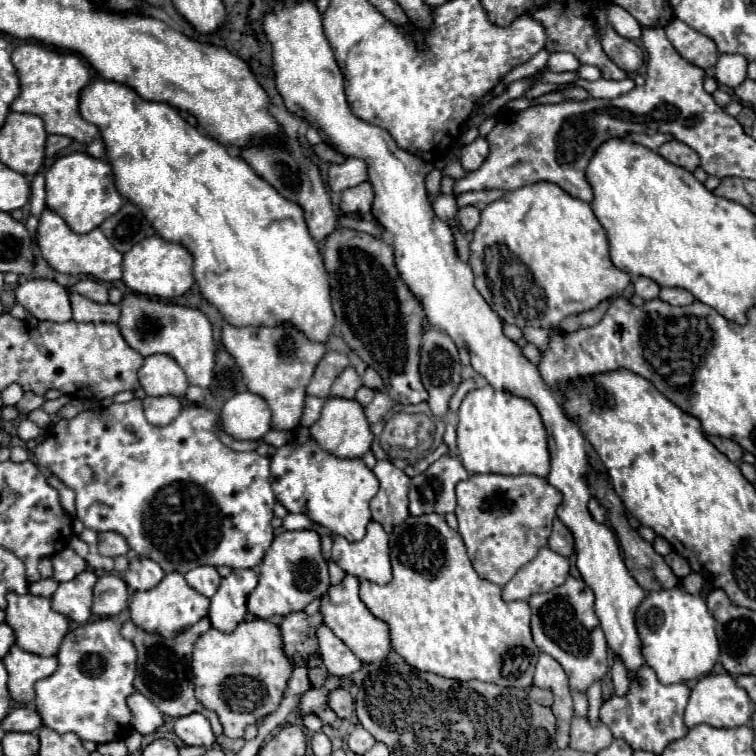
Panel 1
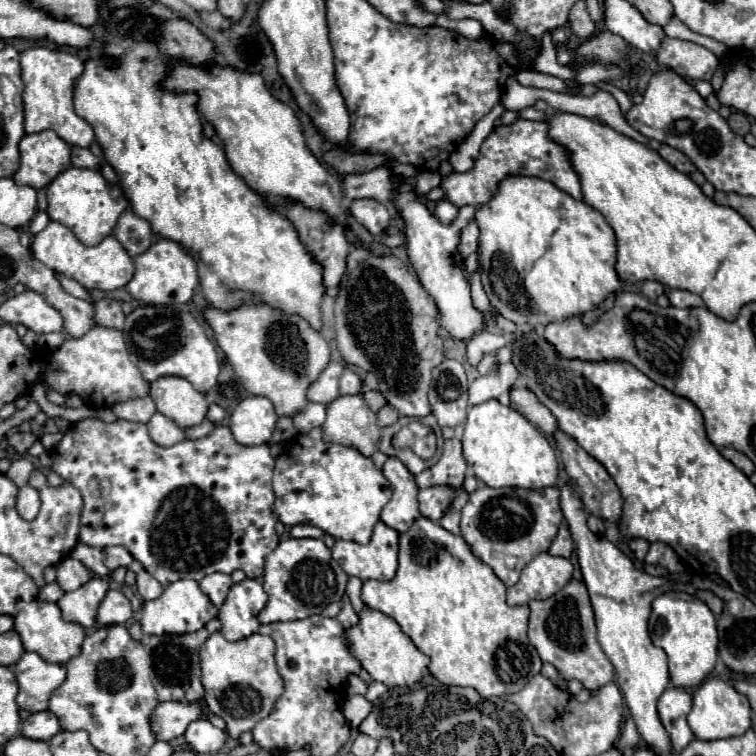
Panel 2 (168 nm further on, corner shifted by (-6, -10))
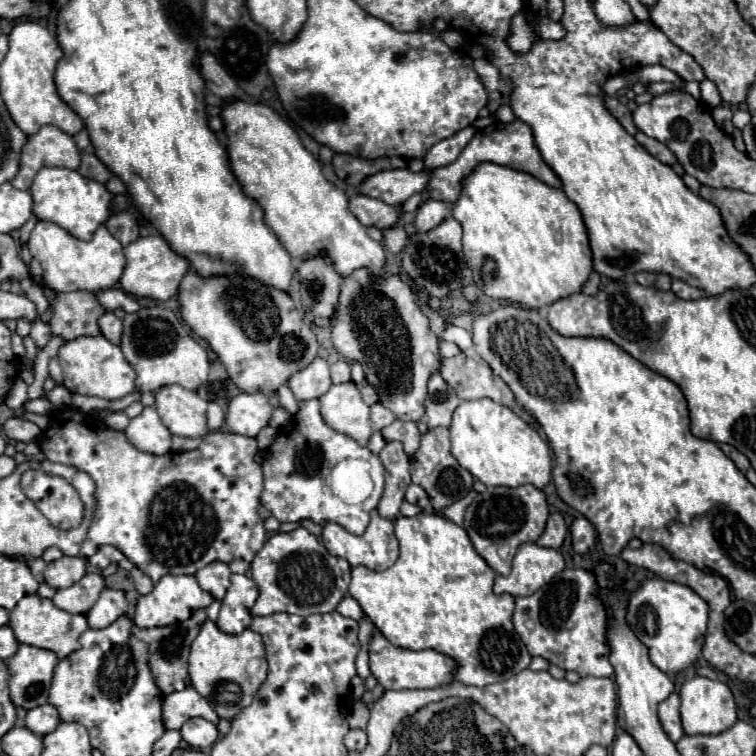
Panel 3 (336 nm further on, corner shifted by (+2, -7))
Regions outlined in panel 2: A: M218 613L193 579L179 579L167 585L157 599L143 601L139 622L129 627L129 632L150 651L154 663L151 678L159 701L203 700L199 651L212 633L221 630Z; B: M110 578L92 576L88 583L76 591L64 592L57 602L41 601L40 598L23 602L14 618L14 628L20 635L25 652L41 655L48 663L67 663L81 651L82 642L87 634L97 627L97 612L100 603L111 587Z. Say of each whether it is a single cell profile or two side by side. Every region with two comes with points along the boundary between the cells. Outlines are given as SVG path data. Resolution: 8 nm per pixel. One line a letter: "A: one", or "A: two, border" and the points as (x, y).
A: two, border (216, 617), (208, 620), (197, 630), (181, 634), (148, 634), (140, 628), (139, 622)
B: two, border (57, 602), (64, 619), (78, 622), (88, 632)

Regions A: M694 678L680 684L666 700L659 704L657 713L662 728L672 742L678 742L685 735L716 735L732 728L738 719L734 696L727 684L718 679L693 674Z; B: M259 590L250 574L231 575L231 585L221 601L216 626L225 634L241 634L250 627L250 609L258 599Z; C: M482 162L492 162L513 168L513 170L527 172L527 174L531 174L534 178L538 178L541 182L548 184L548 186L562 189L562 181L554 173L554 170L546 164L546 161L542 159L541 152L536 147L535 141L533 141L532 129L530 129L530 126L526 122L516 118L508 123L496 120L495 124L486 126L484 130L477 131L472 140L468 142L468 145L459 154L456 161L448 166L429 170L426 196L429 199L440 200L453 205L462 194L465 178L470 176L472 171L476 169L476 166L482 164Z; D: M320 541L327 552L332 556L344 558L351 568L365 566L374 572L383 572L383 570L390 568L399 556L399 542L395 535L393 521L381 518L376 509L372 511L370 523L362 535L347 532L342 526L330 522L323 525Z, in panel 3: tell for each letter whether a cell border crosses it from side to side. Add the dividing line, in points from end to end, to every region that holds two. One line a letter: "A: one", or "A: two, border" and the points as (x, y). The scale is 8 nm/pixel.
A: two, border (677, 689), (680, 698), (680, 723), (685, 734)
B: one
C: one
D: one

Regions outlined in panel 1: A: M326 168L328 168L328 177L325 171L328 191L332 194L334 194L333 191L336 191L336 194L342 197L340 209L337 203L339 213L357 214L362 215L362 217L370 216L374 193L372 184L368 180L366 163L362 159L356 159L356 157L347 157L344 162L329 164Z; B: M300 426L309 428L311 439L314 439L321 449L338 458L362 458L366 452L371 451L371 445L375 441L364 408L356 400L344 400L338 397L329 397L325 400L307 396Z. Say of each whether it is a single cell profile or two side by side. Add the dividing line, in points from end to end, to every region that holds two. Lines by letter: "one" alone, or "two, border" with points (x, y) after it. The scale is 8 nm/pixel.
A: two, border (367, 180), (352, 186), (338, 193)
B: two, border (325, 400), (319, 417), (308, 427)

